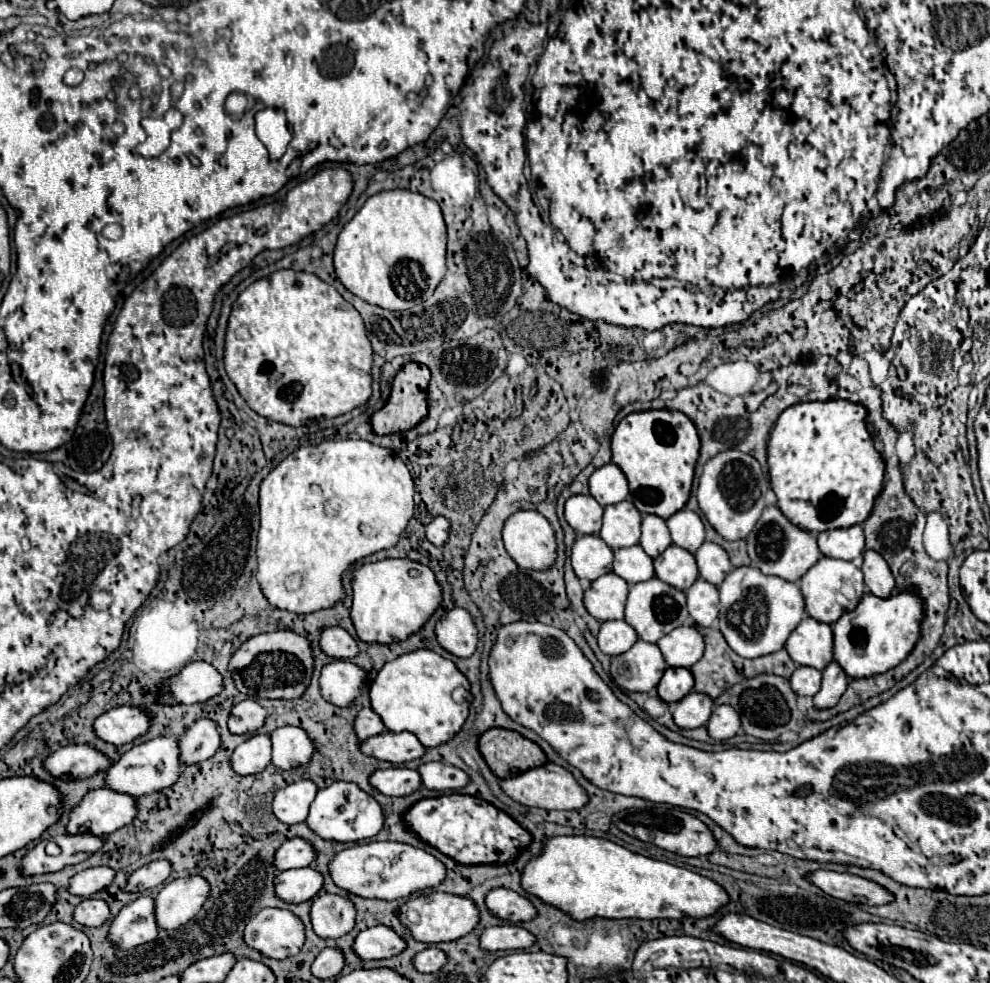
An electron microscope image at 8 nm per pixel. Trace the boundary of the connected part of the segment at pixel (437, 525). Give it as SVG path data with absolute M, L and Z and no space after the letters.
M436 517L428 527L426 527L426 537L430 543L434 543L436 547L442 547L448 541L448 533L450 533L450 523L448 519Z

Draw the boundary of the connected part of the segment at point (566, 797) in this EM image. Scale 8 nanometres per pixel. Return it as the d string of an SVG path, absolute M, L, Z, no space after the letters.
M546 763L542 767L534 767L514 779L502 779L502 789L514 799L520 801L522 805L528 807L542 807L542 809L582 809L588 803L588 793L586 789L574 779L574 775L554 763Z

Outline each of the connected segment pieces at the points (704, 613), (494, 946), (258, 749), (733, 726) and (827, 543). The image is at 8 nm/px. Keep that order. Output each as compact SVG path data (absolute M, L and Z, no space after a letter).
M698 577L694 581L694 585L686 591L688 597L688 611L690 617L702 625L702 627L710 627L720 611L720 599L718 599L718 587L708 583L706 579Z
M498 925L498 927L488 927L482 933L482 947L486 947L488 951L498 951L498 949L528 949L532 947L536 941L536 937L526 931L520 925Z
M254 735L236 747L232 755L232 769L240 775L264 771L272 759L270 735Z
M718 705L712 711L712 717L708 721L708 733L716 741L724 741L734 737L740 731L740 715L732 705Z
M860 525L822 531L818 533L818 547L826 557L852 561L864 551L864 531Z

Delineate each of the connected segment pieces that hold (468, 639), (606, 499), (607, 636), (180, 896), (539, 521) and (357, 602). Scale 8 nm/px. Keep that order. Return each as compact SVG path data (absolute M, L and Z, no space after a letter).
M454 607L436 623L436 637L446 651L458 657L472 657L478 647L476 621L462 607Z
M608 463L594 471L590 477L590 495L598 499L602 507L620 503L628 497L628 481L616 463Z
M624 619L604 621L598 633L598 645L606 655L626 653L636 641L638 641L638 635L634 627L628 625Z
M202 875L174 879L156 895L156 919L162 929L186 925L210 895L210 883Z
M538 511L514 513L502 531L508 555L522 567L544 571L556 561L556 535L548 519Z
M384 559L356 569L352 621L364 643L396 643L418 633L442 603L442 589L430 567L410 559Z

